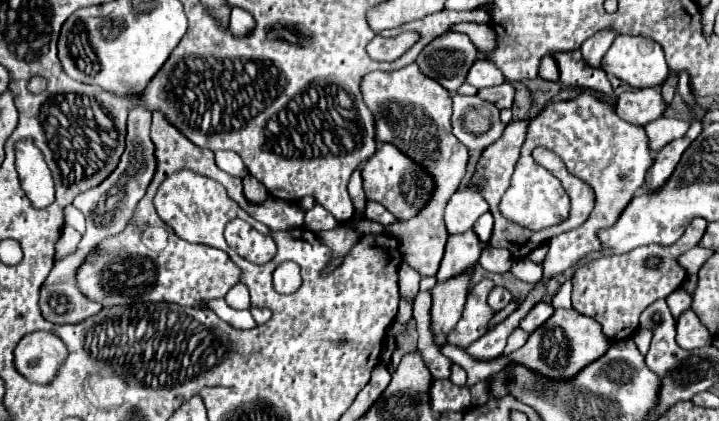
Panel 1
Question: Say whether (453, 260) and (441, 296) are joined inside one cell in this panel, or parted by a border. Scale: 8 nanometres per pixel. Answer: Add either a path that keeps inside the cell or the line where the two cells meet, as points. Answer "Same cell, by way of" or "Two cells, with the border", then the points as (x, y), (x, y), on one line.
Two cells, with the border (437, 283), (448, 281), (449, 279), (453, 279), (453, 277), (456, 277), (457, 275), (462, 275), (465, 271), (469, 271), (469, 269), (473, 269)

